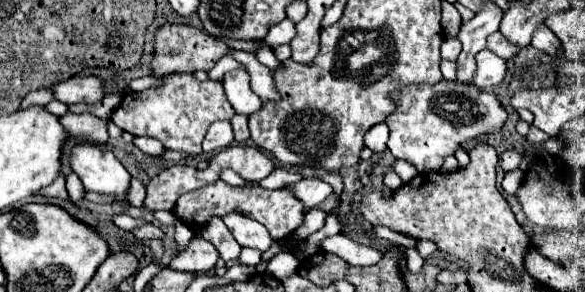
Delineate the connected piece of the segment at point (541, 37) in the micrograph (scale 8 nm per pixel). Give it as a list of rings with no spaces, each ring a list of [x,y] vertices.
[[[539,27],[539,31],[535,31],[535,37],[533,37],[531,45],[533,45],[535,49],[547,51],[551,57],[555,57],[555,51],[557,51],[557,47],[559,47],[559,39],[557,39],[547,27]]]

